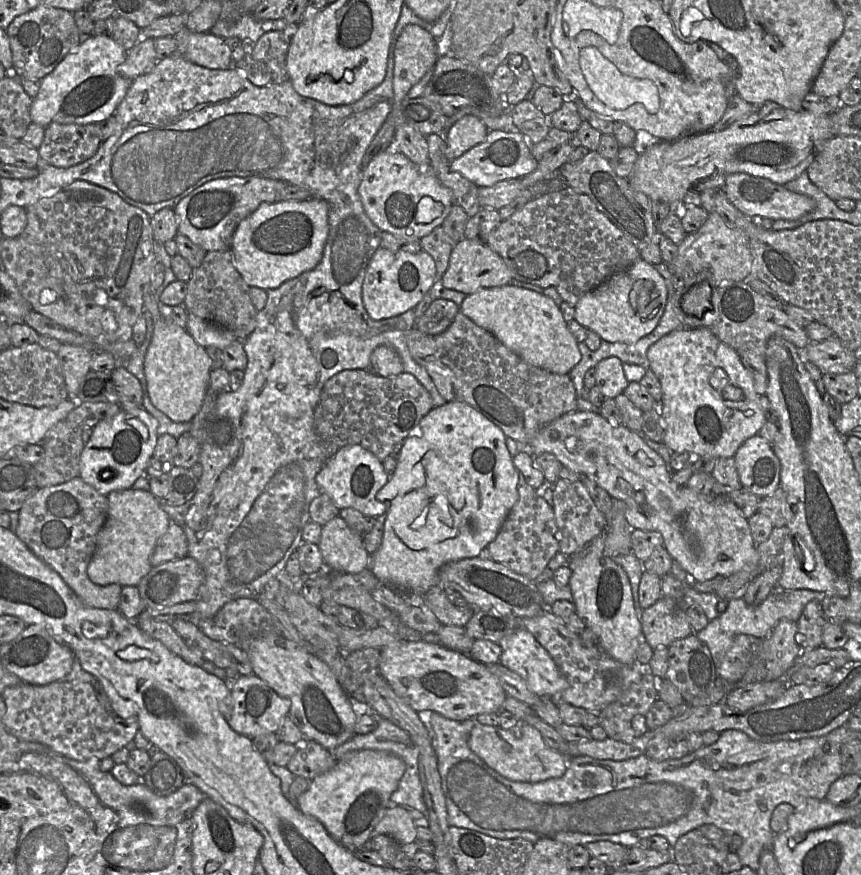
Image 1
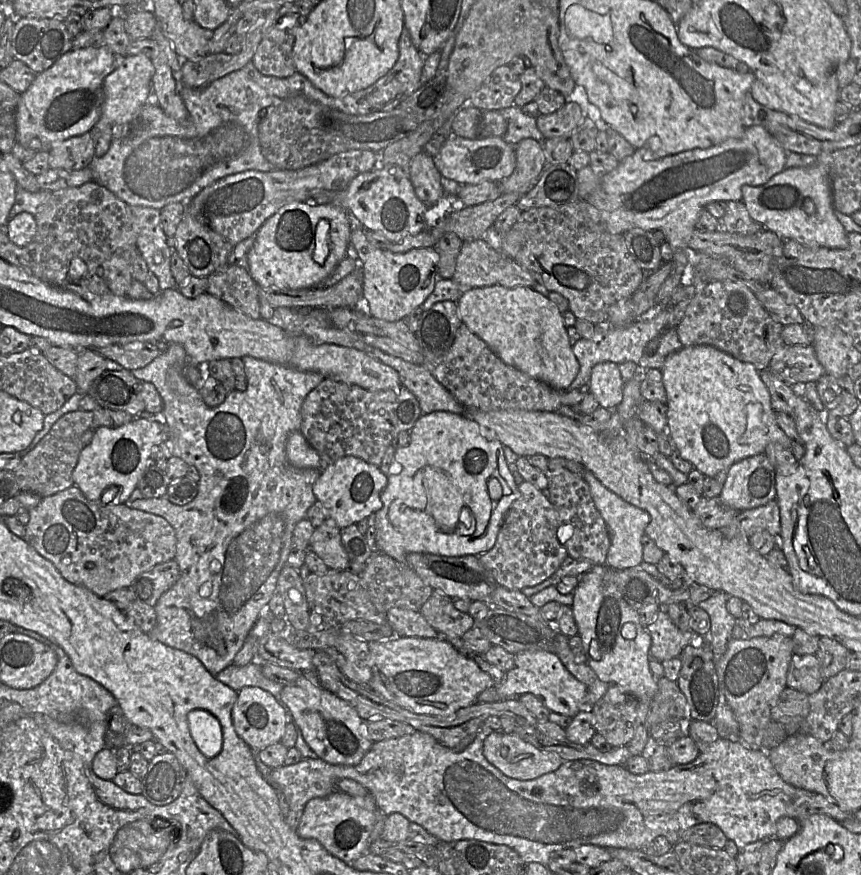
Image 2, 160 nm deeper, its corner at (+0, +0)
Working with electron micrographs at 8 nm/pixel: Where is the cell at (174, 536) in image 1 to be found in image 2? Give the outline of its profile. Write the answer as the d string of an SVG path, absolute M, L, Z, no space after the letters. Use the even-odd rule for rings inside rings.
M76 485L43 497L36 507L28 511L30 520L25 526L23 537L55 566L66 581L82 586L99 597L117 589L128 588L138 575L174 559L176 554L176 534L164 518L133 509L125 503L114 505L105 499L101 496L100 500L91 501Z

